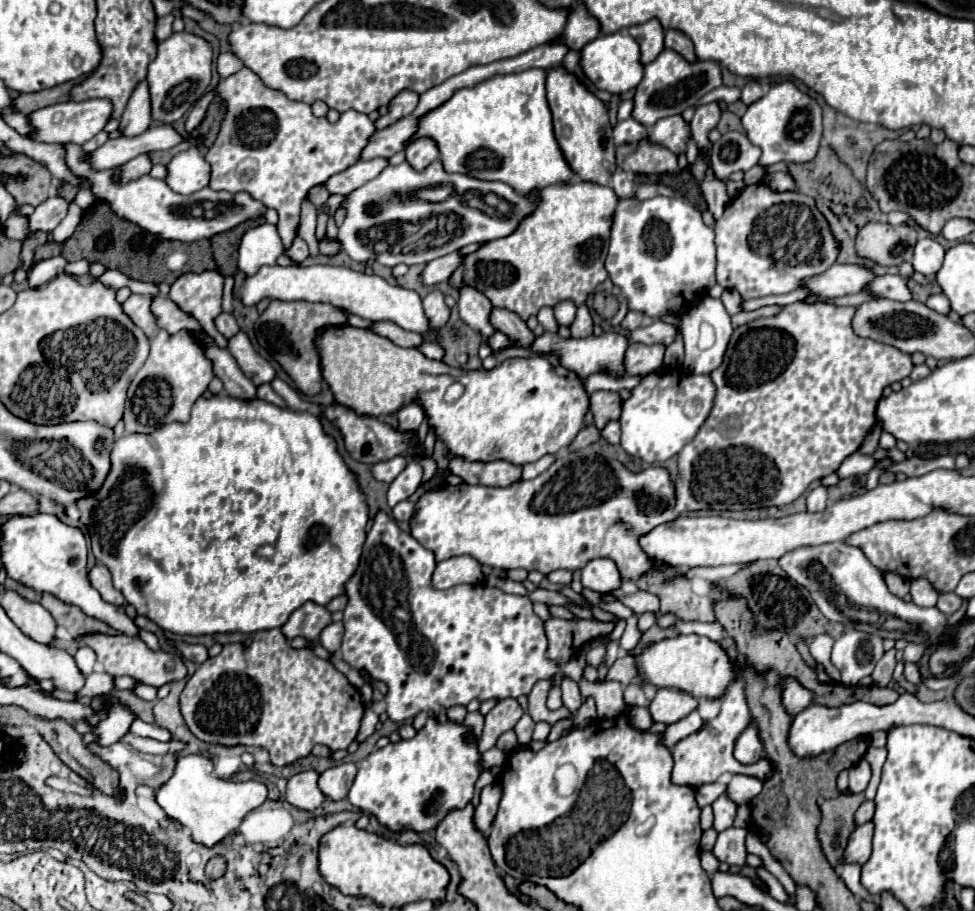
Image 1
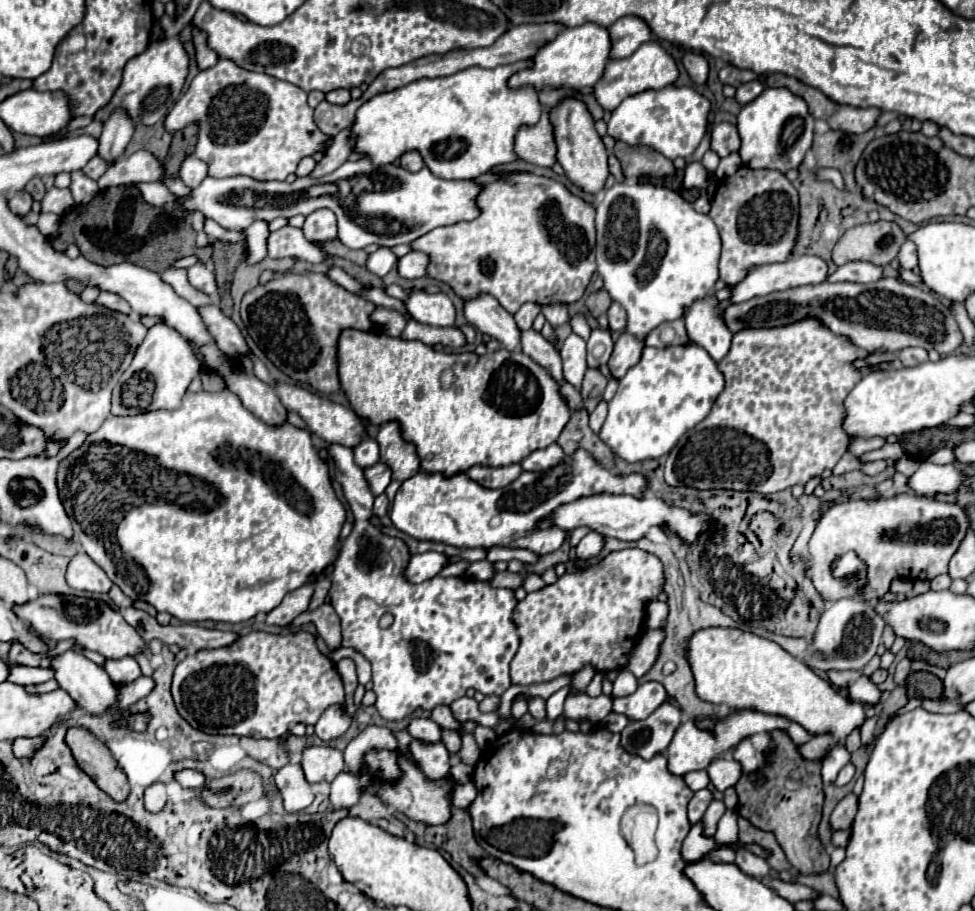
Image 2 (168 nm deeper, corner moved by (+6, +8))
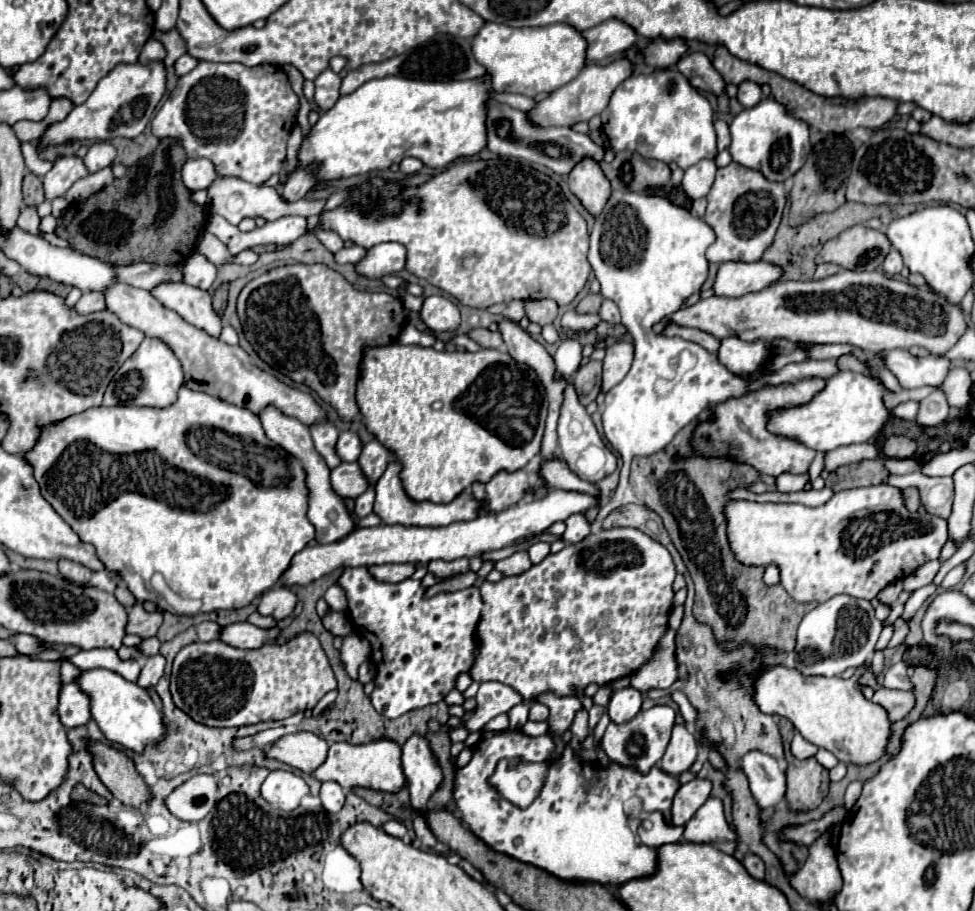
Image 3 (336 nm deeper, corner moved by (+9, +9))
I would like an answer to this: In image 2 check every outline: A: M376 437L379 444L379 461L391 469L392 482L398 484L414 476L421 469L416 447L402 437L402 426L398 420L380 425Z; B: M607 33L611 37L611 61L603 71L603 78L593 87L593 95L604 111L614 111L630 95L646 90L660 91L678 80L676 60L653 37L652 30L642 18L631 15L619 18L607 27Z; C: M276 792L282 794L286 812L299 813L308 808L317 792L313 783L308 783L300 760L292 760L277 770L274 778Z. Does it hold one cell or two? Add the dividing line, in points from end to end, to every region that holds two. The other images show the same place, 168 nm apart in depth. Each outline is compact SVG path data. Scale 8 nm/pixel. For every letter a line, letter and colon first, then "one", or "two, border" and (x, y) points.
A: one
B: two, border (653, 38), (642, 43), (629, 55), (611, 59)
C: one

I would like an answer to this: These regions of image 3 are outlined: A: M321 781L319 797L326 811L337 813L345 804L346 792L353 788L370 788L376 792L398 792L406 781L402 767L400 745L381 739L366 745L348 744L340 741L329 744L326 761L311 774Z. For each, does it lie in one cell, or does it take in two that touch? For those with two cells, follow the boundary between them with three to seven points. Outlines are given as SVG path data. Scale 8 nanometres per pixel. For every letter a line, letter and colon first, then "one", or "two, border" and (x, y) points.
A: two, border (321, 782), (324, 780), (334, 780), (345, 792)

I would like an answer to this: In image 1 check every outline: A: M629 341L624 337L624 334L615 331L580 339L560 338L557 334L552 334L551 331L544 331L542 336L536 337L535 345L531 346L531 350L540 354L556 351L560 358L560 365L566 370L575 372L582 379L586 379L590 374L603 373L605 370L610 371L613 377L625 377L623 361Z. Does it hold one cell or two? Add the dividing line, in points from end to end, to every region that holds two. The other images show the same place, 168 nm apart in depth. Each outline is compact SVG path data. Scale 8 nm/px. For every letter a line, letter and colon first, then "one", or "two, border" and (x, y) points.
A: one

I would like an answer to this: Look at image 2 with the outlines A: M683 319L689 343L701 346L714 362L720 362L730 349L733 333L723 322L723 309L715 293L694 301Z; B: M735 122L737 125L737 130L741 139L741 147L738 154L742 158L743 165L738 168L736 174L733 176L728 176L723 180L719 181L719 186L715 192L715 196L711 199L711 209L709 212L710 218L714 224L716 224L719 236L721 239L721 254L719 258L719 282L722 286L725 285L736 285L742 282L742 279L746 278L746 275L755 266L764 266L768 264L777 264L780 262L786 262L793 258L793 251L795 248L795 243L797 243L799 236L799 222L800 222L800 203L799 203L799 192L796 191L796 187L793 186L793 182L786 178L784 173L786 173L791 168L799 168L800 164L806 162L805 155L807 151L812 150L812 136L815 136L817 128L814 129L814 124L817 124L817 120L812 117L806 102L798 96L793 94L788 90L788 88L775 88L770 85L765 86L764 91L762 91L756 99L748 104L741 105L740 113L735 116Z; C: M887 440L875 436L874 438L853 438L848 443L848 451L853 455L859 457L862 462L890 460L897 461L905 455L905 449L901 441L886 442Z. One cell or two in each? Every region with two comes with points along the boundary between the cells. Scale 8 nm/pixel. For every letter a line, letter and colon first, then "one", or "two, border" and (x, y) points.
A: one
B: two, border (743, 165), (745, 164), (752, 168), (778, 169), (783, 173)
C: two, border (887, 442), (877, 449), (863, 453), (859, 457)

